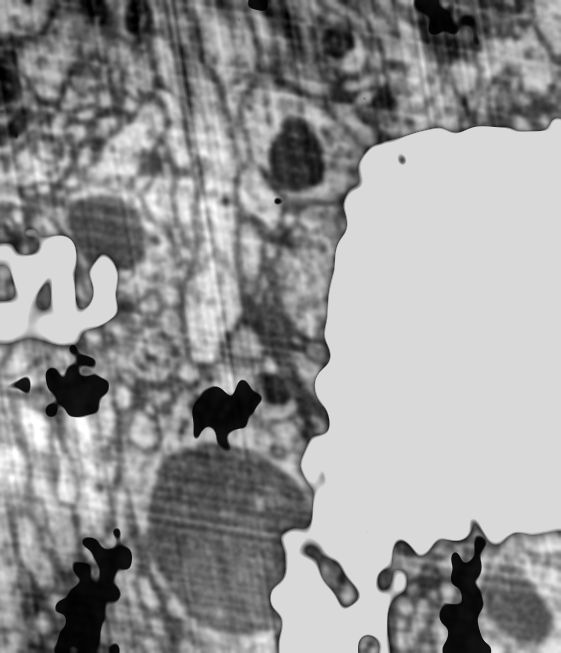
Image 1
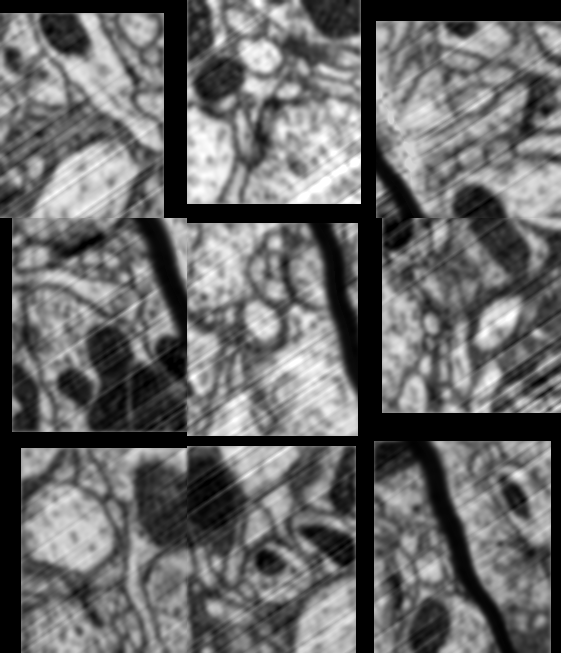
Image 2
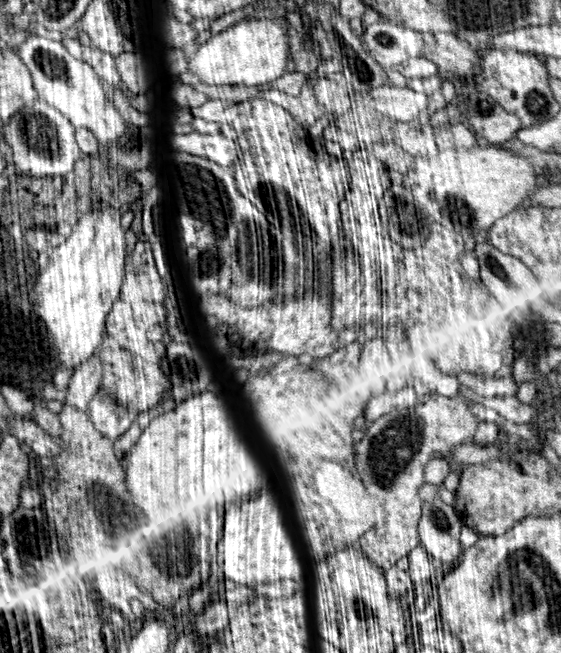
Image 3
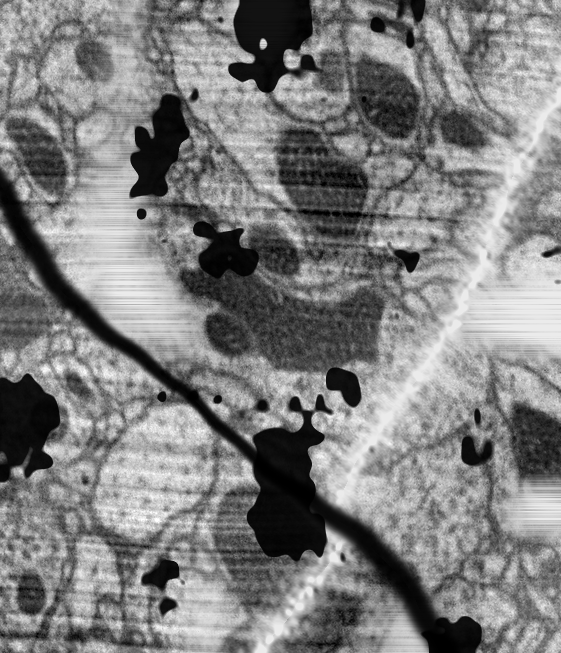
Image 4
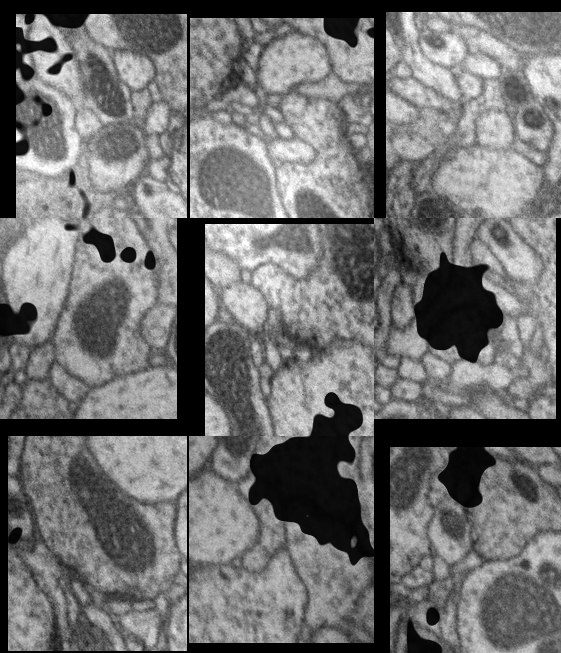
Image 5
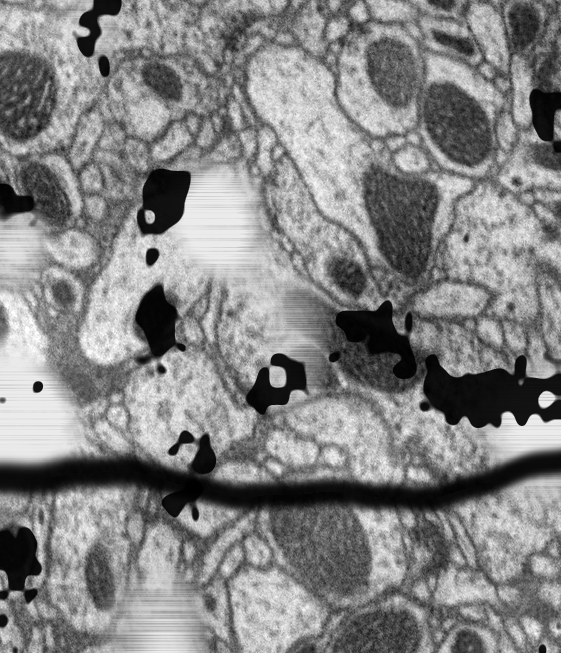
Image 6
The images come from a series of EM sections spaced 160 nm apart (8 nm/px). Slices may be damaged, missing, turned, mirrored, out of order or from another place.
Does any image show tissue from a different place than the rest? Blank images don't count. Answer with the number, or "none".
1

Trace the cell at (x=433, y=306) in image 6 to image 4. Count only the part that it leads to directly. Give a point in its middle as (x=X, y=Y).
(x=444, y=264)

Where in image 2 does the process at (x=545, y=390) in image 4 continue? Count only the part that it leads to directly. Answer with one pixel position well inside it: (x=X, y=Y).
(x=545, y=523)

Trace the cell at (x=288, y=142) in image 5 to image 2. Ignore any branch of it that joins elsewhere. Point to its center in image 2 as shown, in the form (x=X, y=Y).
(x=118, y=300)

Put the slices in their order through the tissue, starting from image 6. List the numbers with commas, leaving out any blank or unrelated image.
6, 4, 2, 3, 5

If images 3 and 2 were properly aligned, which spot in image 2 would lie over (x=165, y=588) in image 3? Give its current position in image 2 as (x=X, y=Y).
(x=490, y=295)

